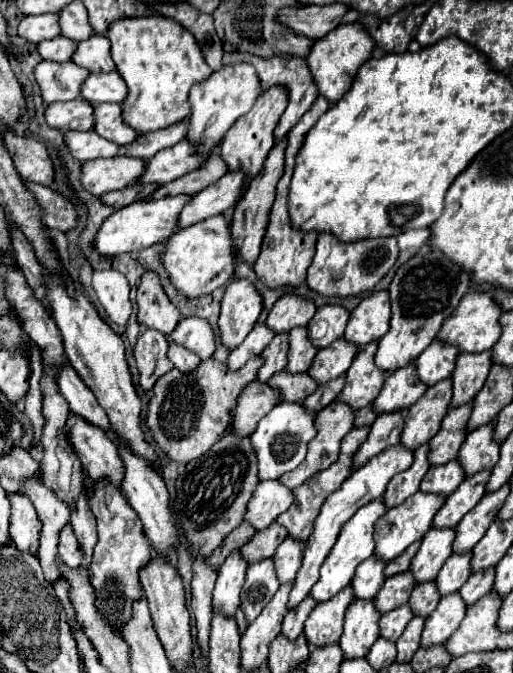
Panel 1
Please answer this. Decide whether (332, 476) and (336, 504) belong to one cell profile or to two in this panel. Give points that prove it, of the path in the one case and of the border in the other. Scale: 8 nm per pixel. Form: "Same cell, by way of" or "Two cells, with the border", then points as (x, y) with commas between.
Two cells, with the border (307, 540), (309, 540), (313, 532), (315, 521), (320, 515), (323, 503), (329, 495), (332, 495), (341, 488), (341, 485), (353, 474), (354, 469)

